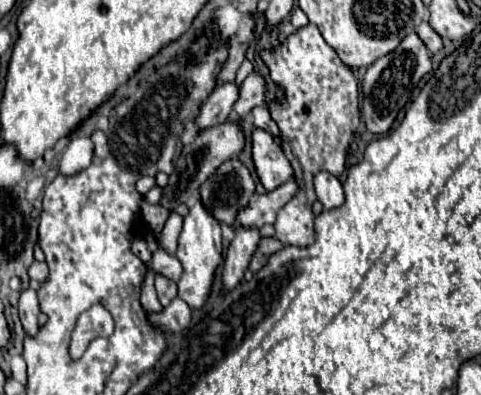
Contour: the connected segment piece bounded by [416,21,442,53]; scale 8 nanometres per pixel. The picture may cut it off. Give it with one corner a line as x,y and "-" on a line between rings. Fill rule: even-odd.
424,21
420,27
418,27
418,37
426,43
426,47
430,49
430,53
438,53
442,49
442,37
430,27
428,21

